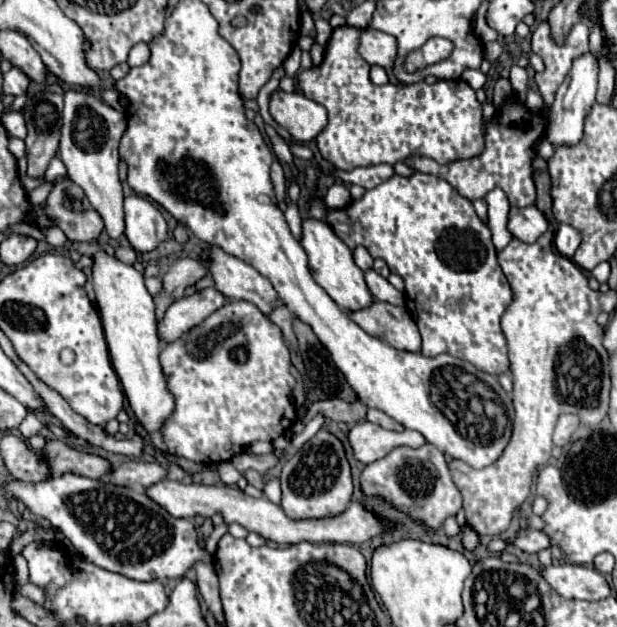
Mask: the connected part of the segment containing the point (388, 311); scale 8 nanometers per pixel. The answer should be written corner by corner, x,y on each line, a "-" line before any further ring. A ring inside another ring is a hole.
373,299
369,307
347,311
347,313
361,329
365,329
373,337
385,339
395,349
403,349
411,353
421,351
419,329
405,307
397,307

